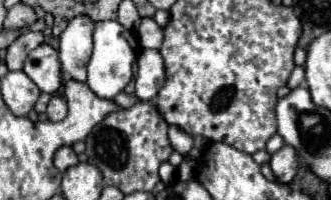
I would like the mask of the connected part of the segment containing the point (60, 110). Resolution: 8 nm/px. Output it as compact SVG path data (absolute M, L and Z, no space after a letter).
M53 96L53 98L49 100L49 104L47 104L47 116L49 116L49 120L53 120L53 122L63 120L63 118L67 116L67 102L65 102L65 98Z

